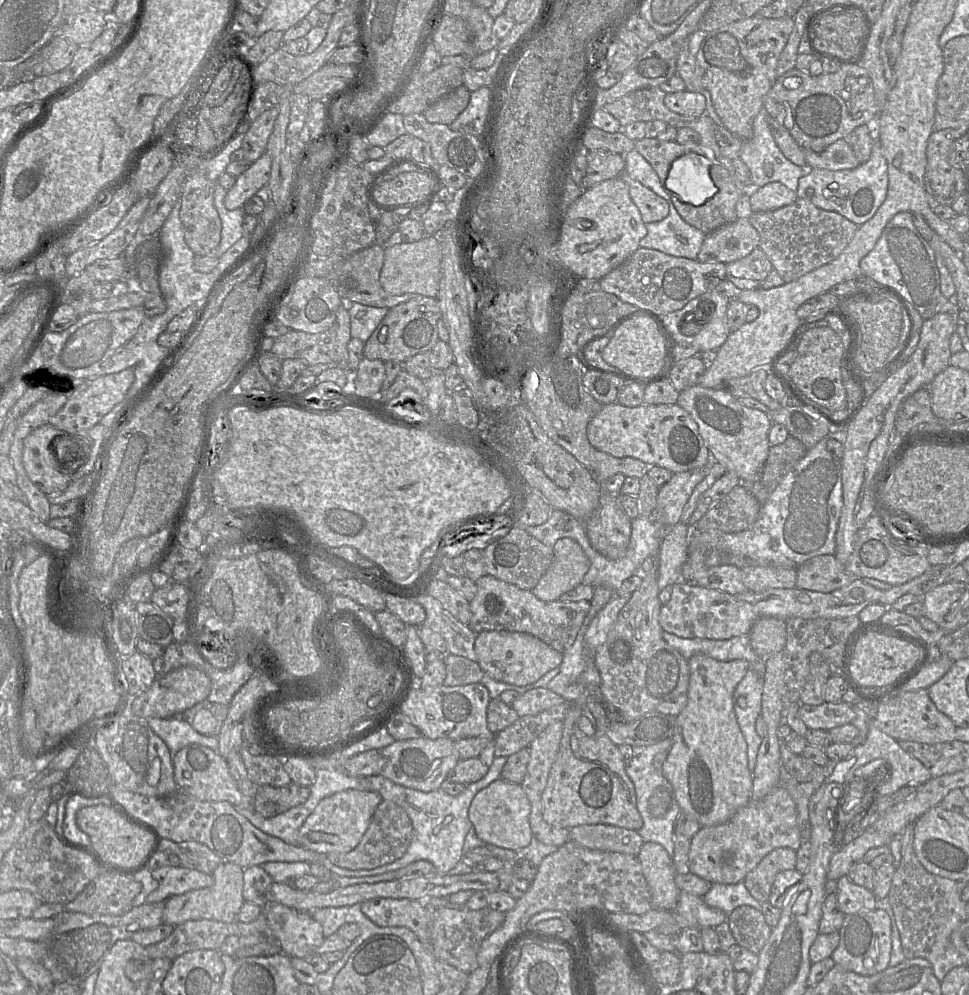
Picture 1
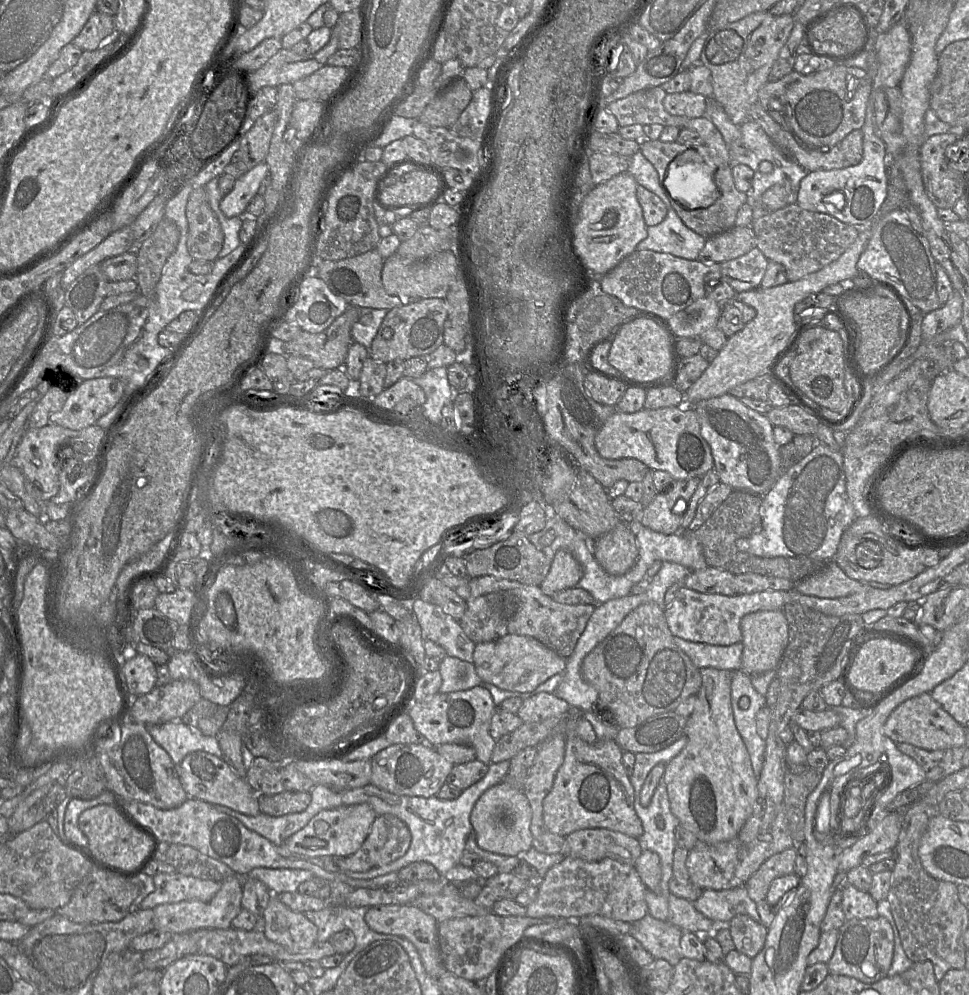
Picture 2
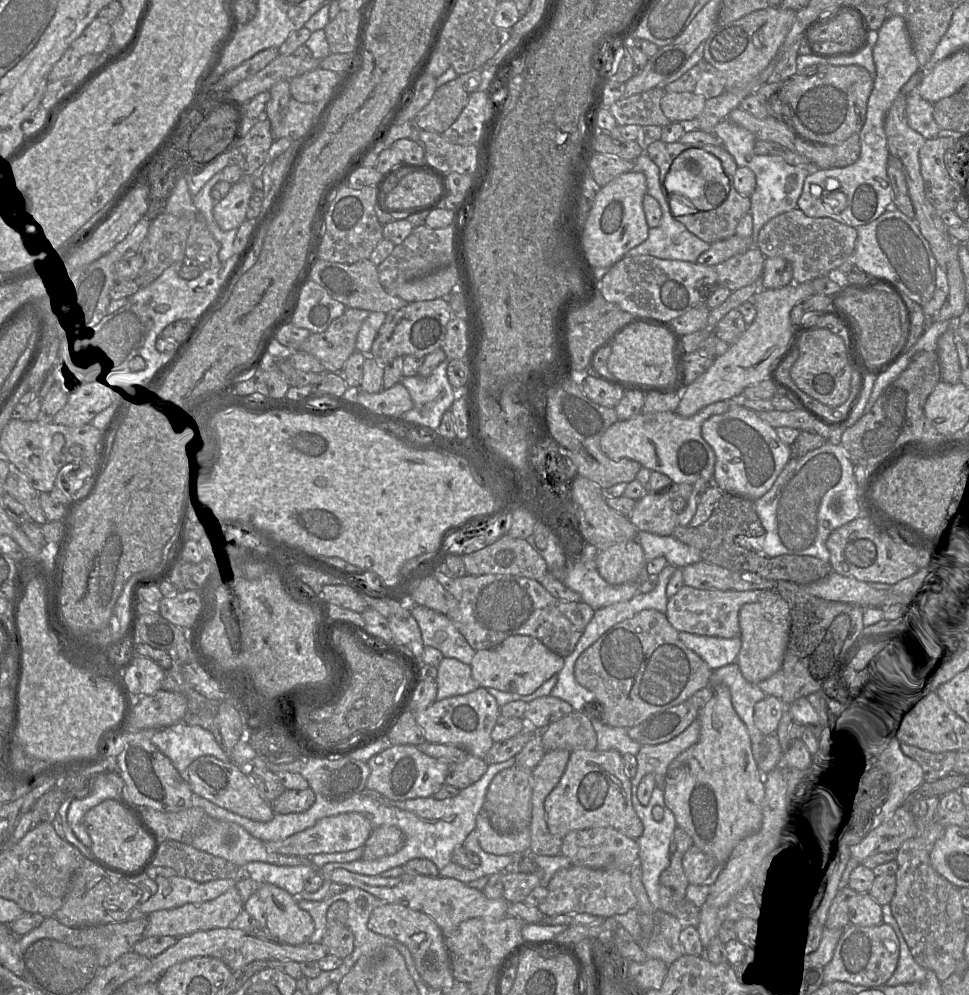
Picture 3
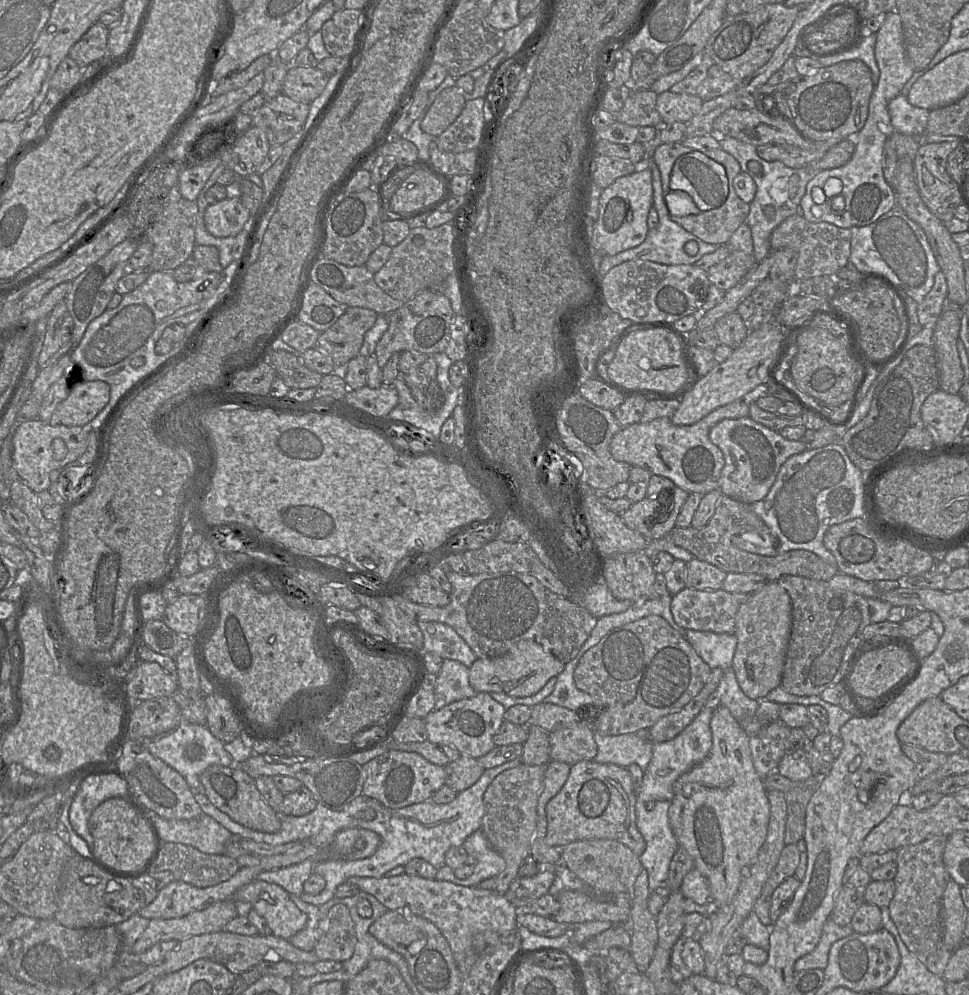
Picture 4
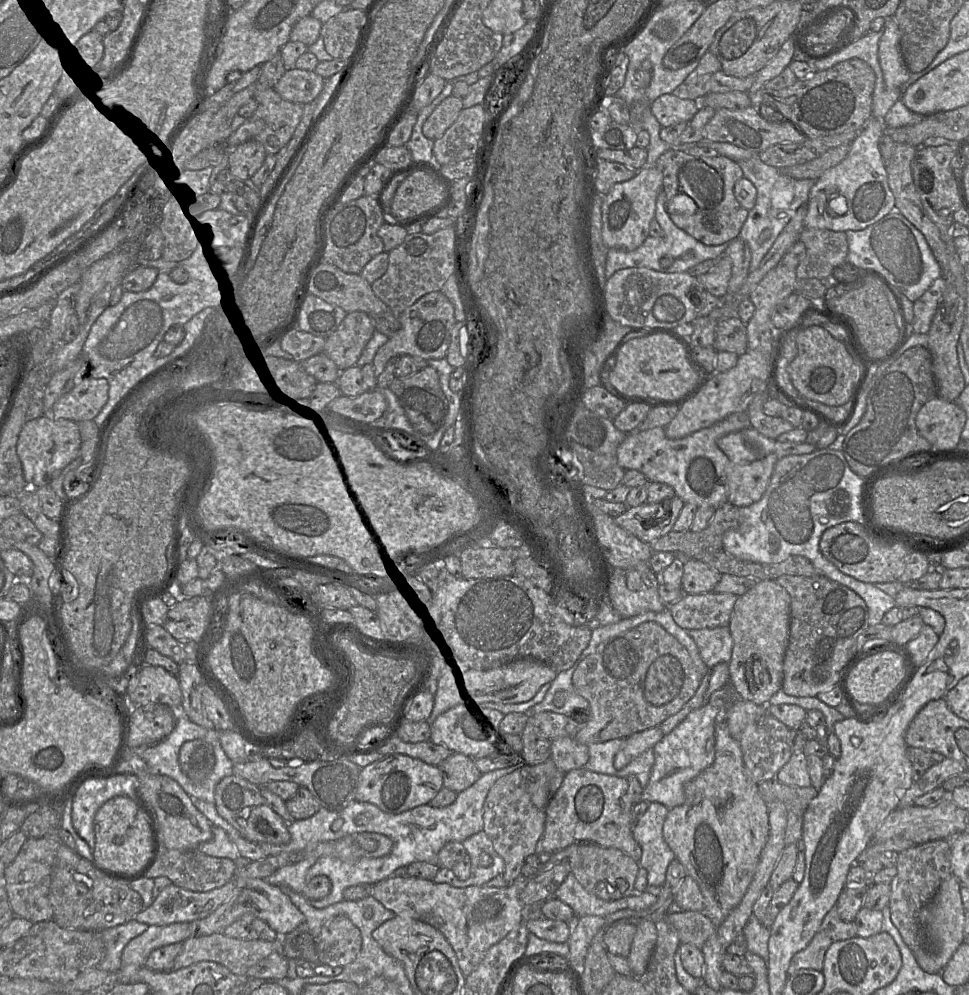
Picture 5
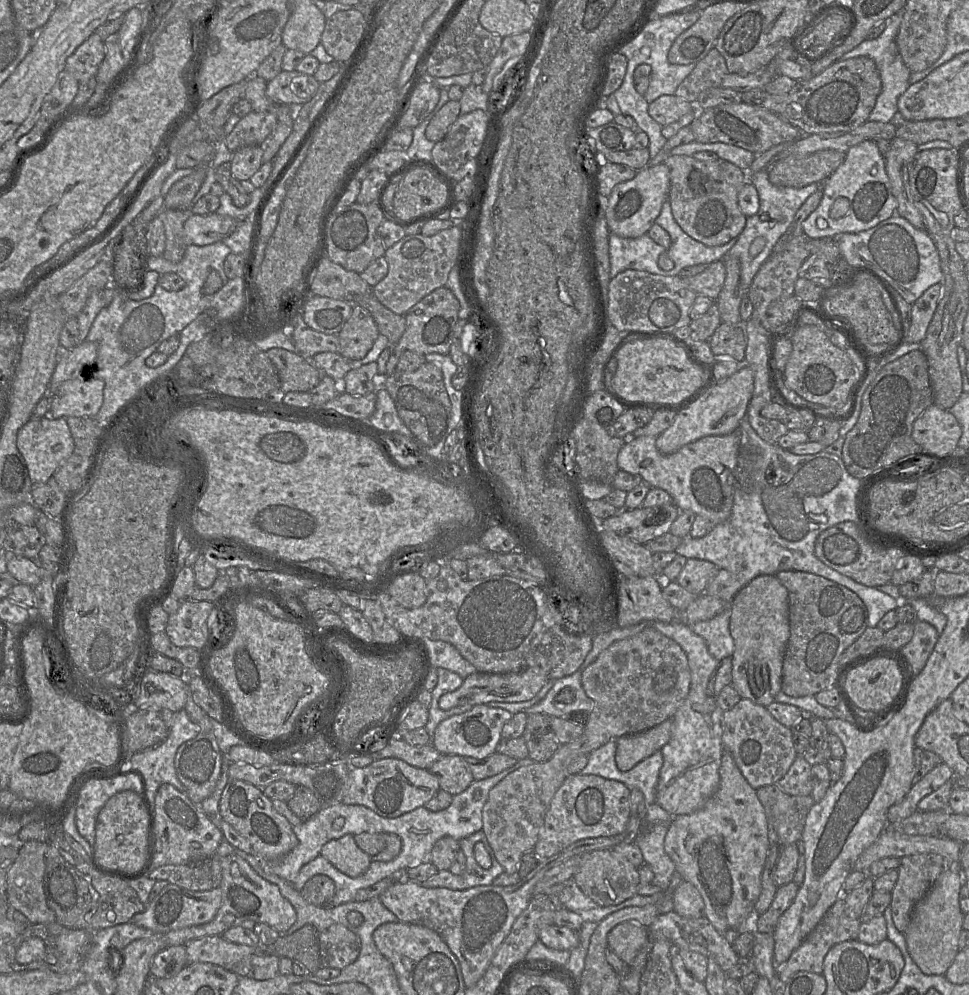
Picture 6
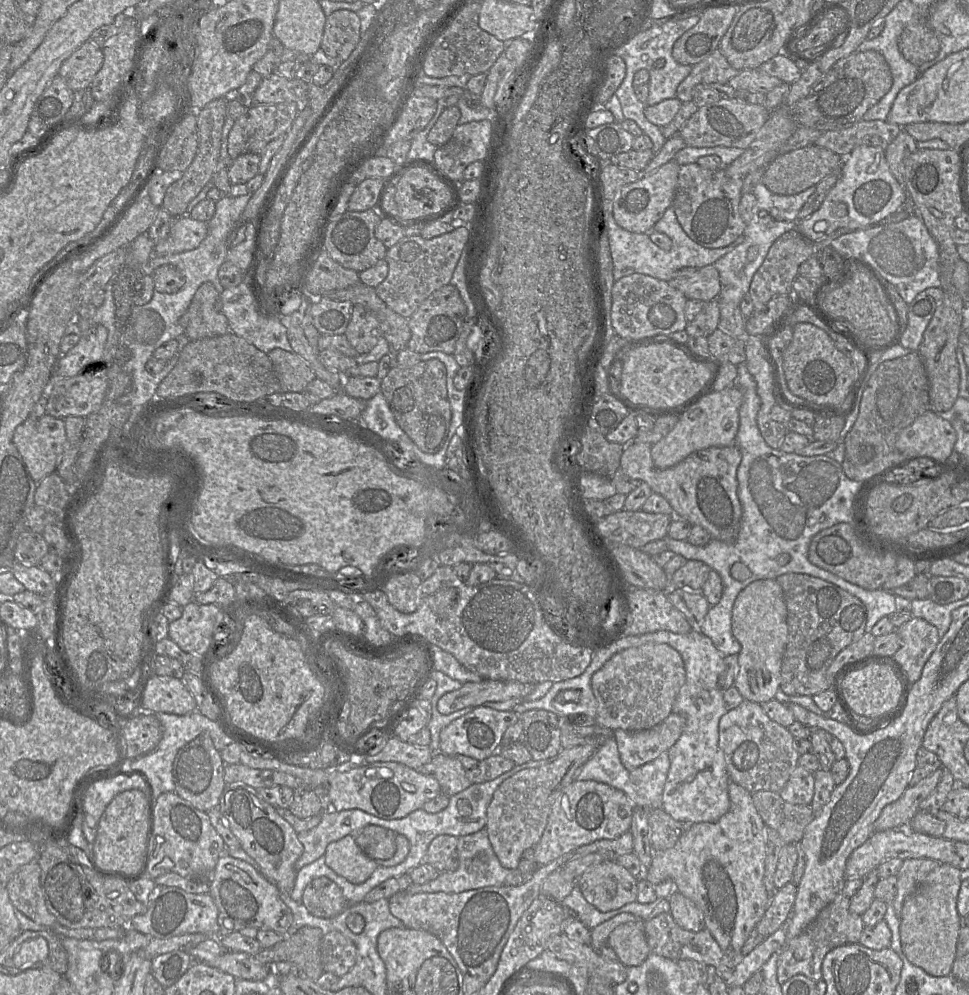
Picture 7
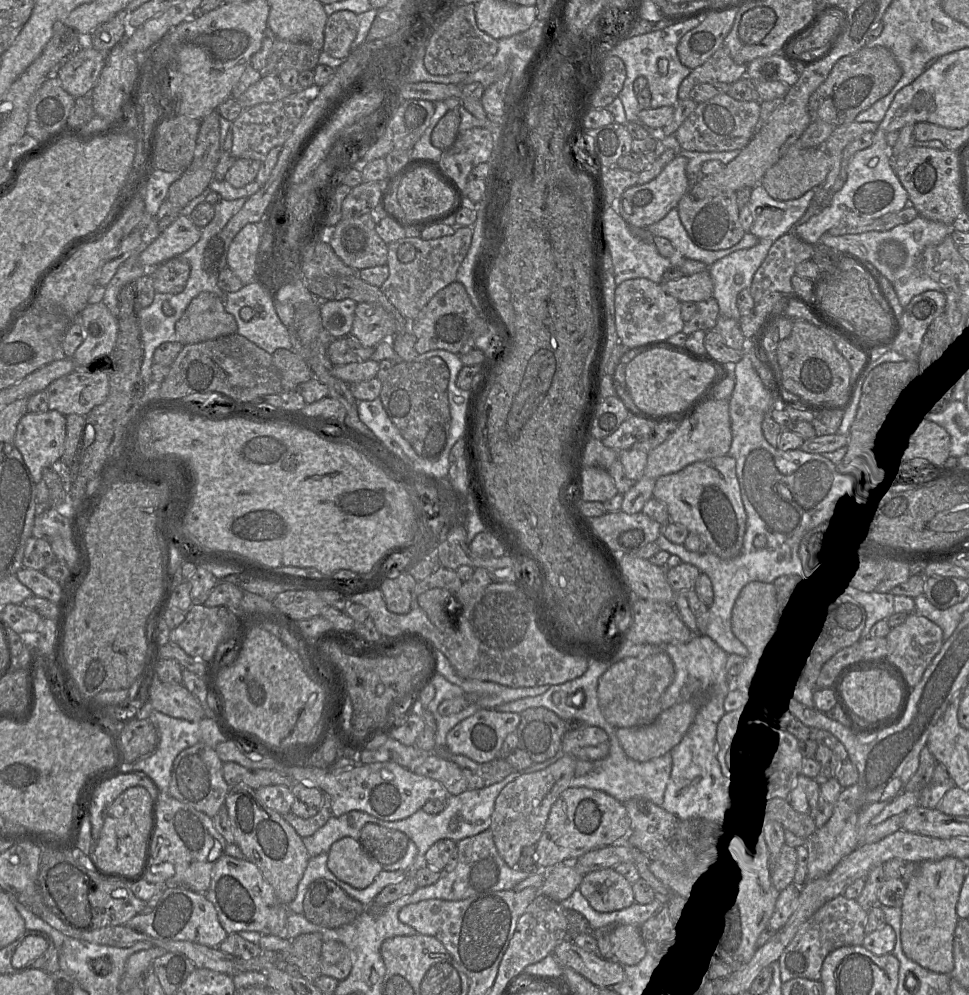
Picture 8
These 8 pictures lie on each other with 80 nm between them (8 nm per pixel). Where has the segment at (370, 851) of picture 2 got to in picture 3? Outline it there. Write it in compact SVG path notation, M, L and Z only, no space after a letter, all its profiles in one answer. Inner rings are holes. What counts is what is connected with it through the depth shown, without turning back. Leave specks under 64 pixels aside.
M396 826L374 827L363 846L361 859L370 861L399 851L405 843L404 833Z

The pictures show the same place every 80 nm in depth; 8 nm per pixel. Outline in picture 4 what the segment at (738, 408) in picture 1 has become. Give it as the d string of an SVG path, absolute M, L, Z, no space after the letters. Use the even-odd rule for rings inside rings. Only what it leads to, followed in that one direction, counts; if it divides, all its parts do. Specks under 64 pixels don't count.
M750 416L721 420L710 429L709 439L719 447L725 460L719 478L720 491L746 504L763 499L774 484L781 465L790 456L806 450L802 441L787 440Z

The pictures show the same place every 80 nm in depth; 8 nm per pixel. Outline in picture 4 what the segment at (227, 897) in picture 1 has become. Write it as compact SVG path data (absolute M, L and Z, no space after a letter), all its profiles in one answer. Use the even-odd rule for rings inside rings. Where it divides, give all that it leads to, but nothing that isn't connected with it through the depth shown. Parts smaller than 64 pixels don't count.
M231 898L180 918L151 919L145 931L133 944L132 952L141 954L158 942L182 941L193 936L224 930L227 923L236 916L236 904Z

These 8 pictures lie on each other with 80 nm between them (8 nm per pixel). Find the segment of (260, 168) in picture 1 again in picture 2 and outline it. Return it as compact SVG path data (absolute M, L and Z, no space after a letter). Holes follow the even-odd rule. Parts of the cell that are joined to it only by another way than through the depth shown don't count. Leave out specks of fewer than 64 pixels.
M264 161L236 179L233 189L220 202L222 213L227 218L242 216L252 198L259 193L261 187L263 189L268 176L269 167Z

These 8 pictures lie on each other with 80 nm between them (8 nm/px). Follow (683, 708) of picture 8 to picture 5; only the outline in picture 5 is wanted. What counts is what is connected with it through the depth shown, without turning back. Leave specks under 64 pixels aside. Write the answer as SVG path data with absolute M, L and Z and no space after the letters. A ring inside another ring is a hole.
M659 726L630 735L623 741L621 749L614 757L615 769L626 767L634 758L648 749L653 749L664 736Z

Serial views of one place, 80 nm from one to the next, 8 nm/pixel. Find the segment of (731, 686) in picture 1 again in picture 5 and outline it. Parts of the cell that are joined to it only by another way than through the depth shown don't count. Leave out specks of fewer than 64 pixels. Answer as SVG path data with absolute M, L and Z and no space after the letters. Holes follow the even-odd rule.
M723 712L715 726L715 760L685 785L685 802L669 810L663 826L663 837L685 867L687 875L698 884L704 898L704 911L716 926L738 906L751 884L760 856L769 837L768 805L762 799L758 784L746 774L742 750L730 735Z

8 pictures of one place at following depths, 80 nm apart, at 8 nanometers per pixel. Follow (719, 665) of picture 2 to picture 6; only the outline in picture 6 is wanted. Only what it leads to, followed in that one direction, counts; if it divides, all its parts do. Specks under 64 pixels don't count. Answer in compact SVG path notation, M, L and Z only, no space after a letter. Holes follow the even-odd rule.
M731 603L715 617L691 625L692 631L701 636L709 653L718 661L731 657L735 643L730 634Z

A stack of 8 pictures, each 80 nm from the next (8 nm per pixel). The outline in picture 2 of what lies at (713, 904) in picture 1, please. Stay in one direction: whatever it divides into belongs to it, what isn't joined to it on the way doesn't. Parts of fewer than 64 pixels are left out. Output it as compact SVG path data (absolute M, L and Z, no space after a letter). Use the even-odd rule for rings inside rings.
M745 886L727 890L703 890L701 896L692 903L698 912L716 924L729 923L740 914L761 922L756 902L749 897Z

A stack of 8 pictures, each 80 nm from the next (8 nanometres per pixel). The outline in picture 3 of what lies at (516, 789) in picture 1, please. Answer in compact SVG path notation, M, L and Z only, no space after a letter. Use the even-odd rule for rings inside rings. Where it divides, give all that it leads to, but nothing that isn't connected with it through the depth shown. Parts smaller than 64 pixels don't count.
M484 810L477 815L475 829L481 848L487 853L521 856L529 852L529 829L517 833L500 833L492 826Z

